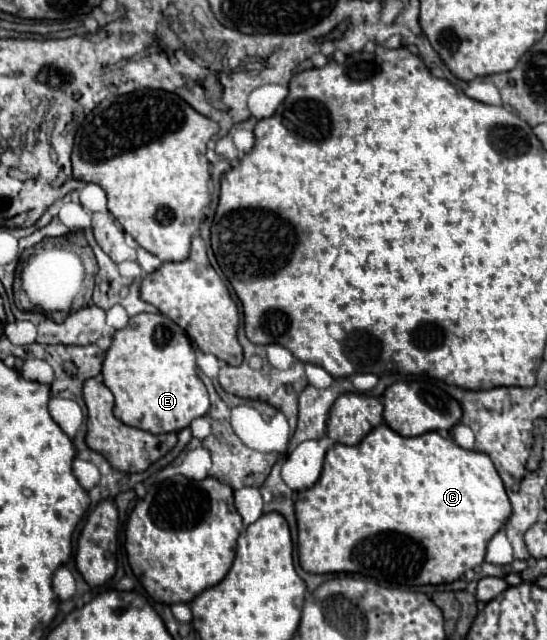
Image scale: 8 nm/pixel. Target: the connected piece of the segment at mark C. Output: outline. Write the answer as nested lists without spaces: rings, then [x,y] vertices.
[[[384,423],[374,427],[358,445],[342,445],[342,443],[332,445],[326,453],[320,479],[312,487],[296,493],[294,509],[296,509],[296,521],[298,521],[298,559],[304,571],[308,573],[358,573],[358,575],[368,577],[370,581],[382,583],[384,587],[418,587],[418,585],[428,585],[428,583],[438,585],[438,583],[452,583],[460,579],[468,569],[474,569],[484,563],[488,541],[510,517],[508,495],[488,455],[466,451],[458,447],[454,441],[444,439],[436,431],[430,431],[418,437],[402,437]]]

